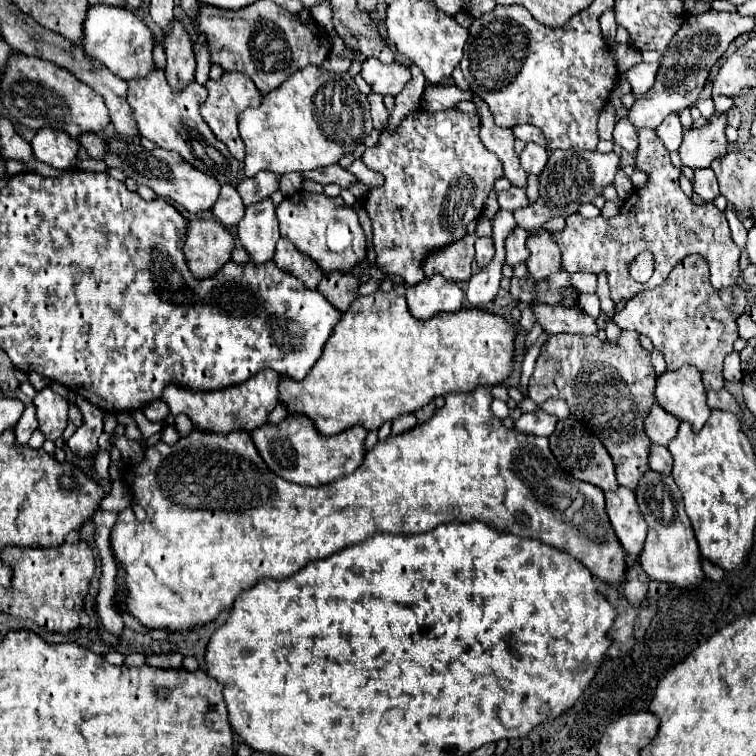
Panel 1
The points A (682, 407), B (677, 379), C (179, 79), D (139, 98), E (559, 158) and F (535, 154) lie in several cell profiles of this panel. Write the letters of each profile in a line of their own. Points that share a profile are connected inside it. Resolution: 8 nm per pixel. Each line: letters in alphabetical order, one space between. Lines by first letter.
A B
C
D
E
F

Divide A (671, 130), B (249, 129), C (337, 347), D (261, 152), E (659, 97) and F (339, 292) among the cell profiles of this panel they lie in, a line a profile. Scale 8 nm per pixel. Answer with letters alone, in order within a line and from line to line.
A
B D
C
E
F

